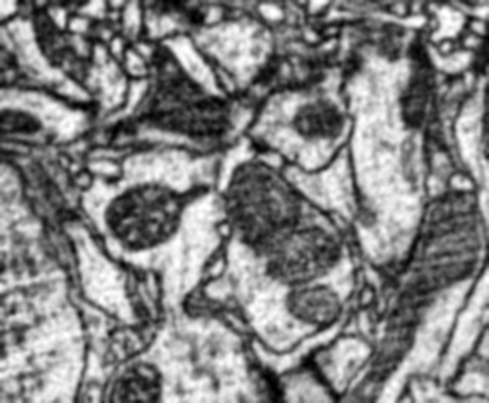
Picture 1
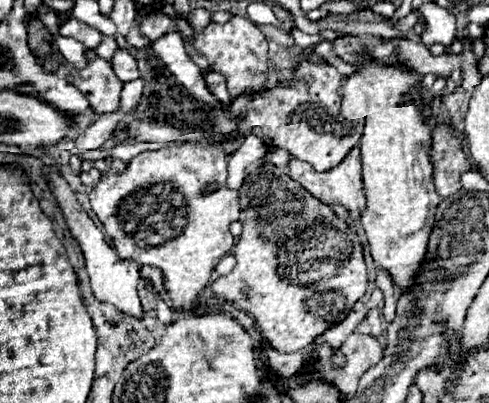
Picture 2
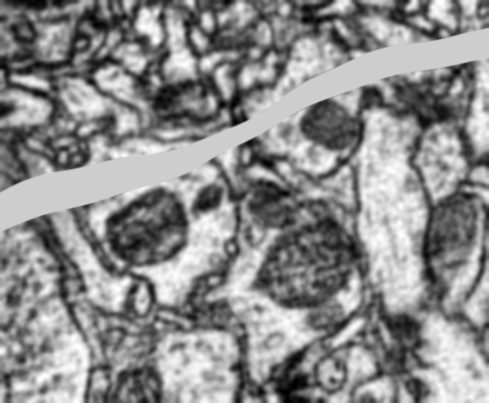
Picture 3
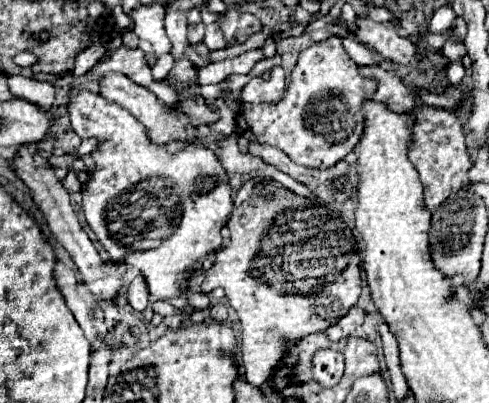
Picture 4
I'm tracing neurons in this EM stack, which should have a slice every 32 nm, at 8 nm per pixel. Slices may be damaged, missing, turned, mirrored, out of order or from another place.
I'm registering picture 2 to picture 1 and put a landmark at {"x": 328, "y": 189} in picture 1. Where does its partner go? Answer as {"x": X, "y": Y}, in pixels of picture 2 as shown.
{"x": 338, "y": 187}

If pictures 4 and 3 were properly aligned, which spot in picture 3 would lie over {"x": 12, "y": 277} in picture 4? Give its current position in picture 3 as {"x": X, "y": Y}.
{"x": 16, "y": 288}

